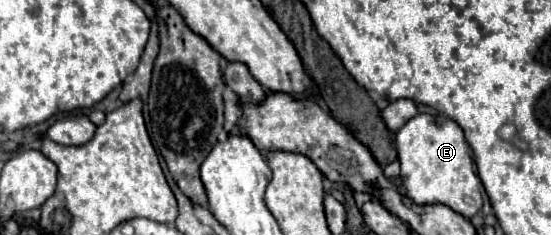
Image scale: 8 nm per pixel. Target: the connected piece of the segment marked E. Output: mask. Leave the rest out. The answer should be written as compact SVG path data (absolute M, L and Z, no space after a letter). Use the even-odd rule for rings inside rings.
M419 113L397 131L395 145L401 161L403 187L413 203L443 203L467 219L481 211L481 181L473 173L473 159L463 129L453 119Z

